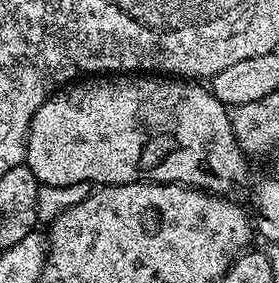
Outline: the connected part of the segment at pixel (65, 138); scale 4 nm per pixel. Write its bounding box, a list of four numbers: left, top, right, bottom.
[26,74,249,194]

